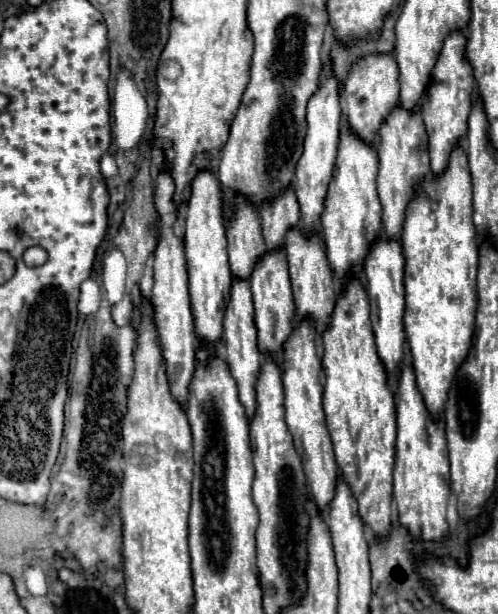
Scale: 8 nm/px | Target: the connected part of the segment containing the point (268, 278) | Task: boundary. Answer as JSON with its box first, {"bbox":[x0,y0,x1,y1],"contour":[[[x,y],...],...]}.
{"bbox":[250,247,294,357],"contour":[[[276,247],[266,251],[254,265],[252,277],[250,277],[252,297],[254,297],[254,317],[258,327],[258,347],[260,351],[270,351],[274,357],[280,357],[282,343],[288,339],[294,323],[294,297],[292,297],[292,285],[290,285],[290,273],[288,273],[288,259],[284,247]]]}

